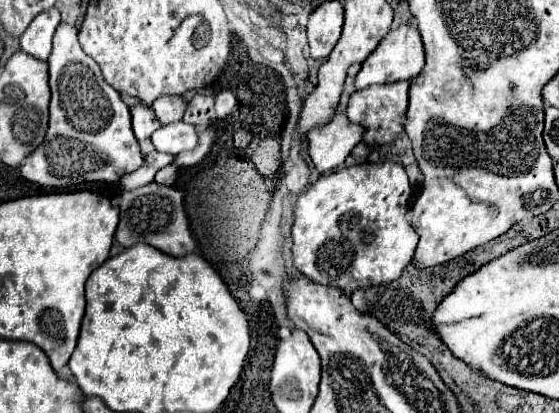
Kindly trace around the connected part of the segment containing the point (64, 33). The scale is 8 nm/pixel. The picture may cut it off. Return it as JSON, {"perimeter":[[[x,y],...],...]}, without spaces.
{"perimeter":[[[59,24],[55,30],[53,52],[49,56],[49,86],[53,94],[49,106],[49,130],[45,142],[31,156],[27,156],[21,166],[21,176],[25,180],[49,188],[65,188],[81,182],[119,182],[121,176],[131,174],[143,166],[145,158],[131,130],[129,108],[121,100],[119,92],[105,82],[101,68],[81,50],[77,40],[77,28],[71,24]]]}

